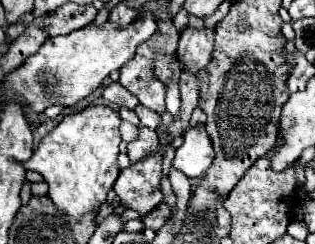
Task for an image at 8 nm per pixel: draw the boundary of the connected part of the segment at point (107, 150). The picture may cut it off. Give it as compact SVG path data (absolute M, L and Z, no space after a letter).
M88 105L82 111L78 111L78 113L66 115L38 143L38 147L34 149L32 159L28 159L24 167L32 169L32 171L36 171L36 173L40 173L44 177L44 181L50 187L48 197L54 201L54 205L60 211L68 213L74 219L80 219L86 211L94 211L94 209L98 209L106 201L106 195L112 189L112 185L114 185L114 181L116 181L116 177L120 173L118 163L116 163L118 145L120 145L120 131L118 131L120 123L122 123L122 119L118 117L118 113L112 107L108 107L108 105Z

